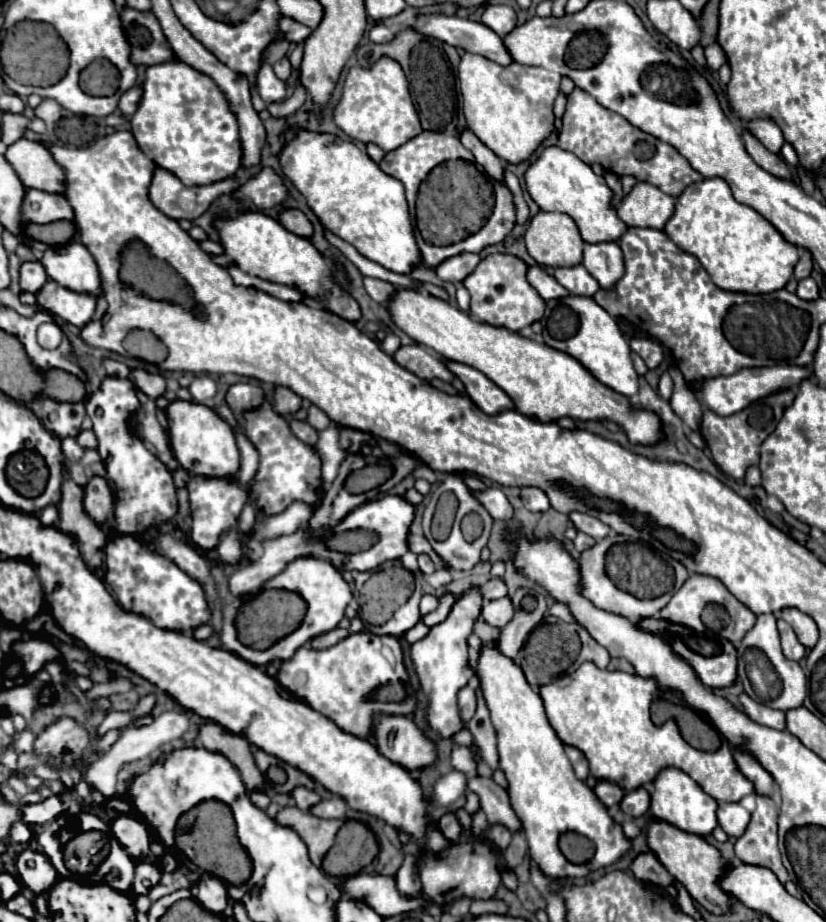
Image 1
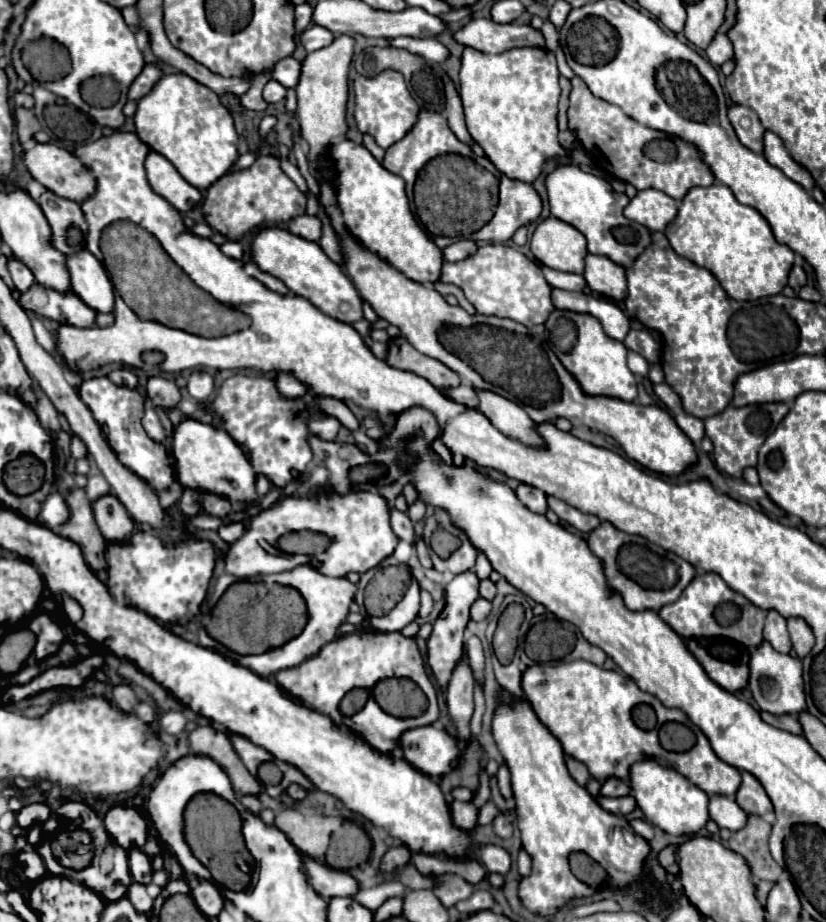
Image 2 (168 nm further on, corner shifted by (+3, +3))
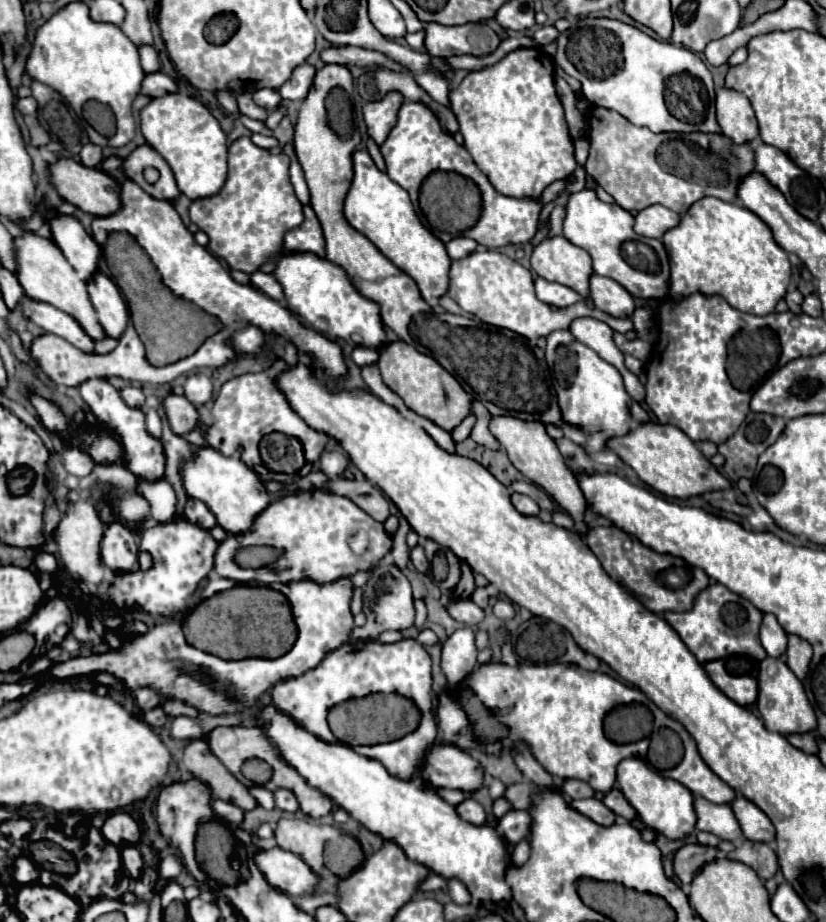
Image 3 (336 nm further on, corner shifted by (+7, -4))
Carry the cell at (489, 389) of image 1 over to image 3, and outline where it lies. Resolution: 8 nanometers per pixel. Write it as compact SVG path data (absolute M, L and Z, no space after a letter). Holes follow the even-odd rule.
M501 415L501 417L491 417L489 421L489 429L493 433L493 437L499 441L499 445L507 451L511 463L525 475L529 477L531 481L535 481L537 485L541 485L551 497L553 501L567 509L569 515L573 517L575 521L575 529L585 535L587 527L585 523L581 521L583 519L583 511L585 511L585 497L581 493L581 487L575 479L575 475L571 473L571 469L565 465L555 441L547 435L545 431L545 425L543 423L535 423L535 421L523 421L523 419L515 419L515 417L507 417L507 415Z

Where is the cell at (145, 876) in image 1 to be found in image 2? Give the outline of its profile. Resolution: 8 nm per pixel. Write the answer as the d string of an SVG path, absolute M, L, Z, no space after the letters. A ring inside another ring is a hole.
M139 848L129 850L129 872L131 872L131 876L133 876L135 882L149 884L151 876L153 876L151 858L143 850L139 850Z

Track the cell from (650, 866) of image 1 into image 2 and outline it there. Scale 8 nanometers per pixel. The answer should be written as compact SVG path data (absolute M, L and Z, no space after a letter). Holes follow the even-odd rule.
M667 846L661 854L659 854L659 862L661 866L669 872L669 874L679 874L679 864L675 860L677 854L677 846Z

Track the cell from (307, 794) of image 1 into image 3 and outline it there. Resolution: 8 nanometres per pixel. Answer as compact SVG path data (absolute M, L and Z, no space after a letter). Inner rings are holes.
M279 789L275 791L275 805L283 811L289 811L289 813L295 813L299 811L299 803L297 803L297 797L293 791L289 789Z

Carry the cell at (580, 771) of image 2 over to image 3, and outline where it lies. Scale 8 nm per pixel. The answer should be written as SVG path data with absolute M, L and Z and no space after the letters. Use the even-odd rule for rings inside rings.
M565 779L561 789L569 799L587 799L587 797L593 797L595 793L585 781L579 781L579 779Z

